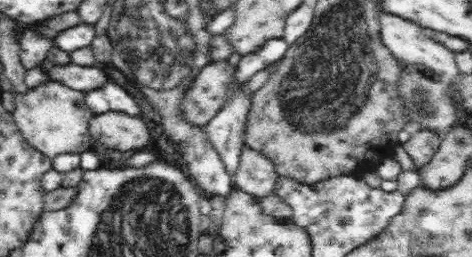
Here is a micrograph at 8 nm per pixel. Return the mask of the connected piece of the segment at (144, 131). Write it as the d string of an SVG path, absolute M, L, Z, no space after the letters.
M124 112L95 114L89 121L91 139L111 147L126 156L146 148L151 142L151 132L139 117Z

